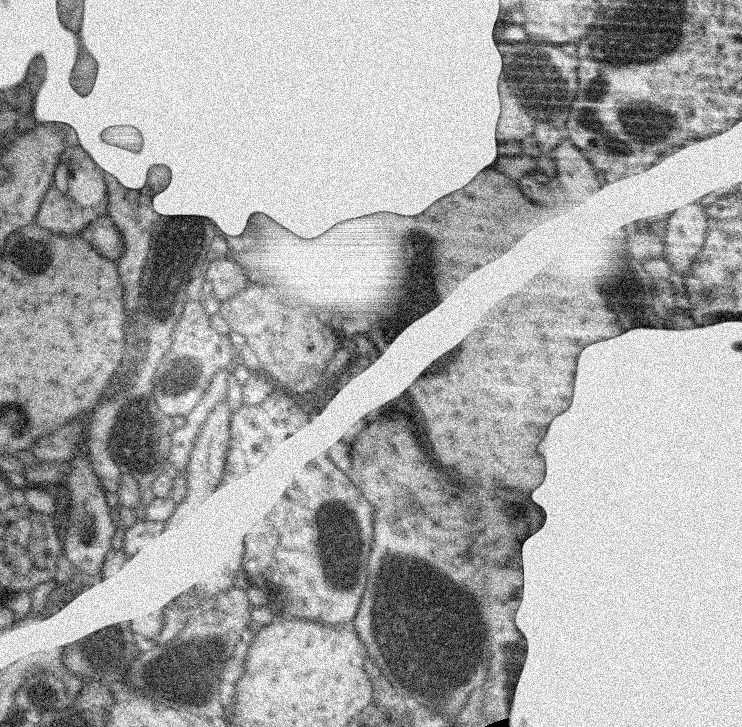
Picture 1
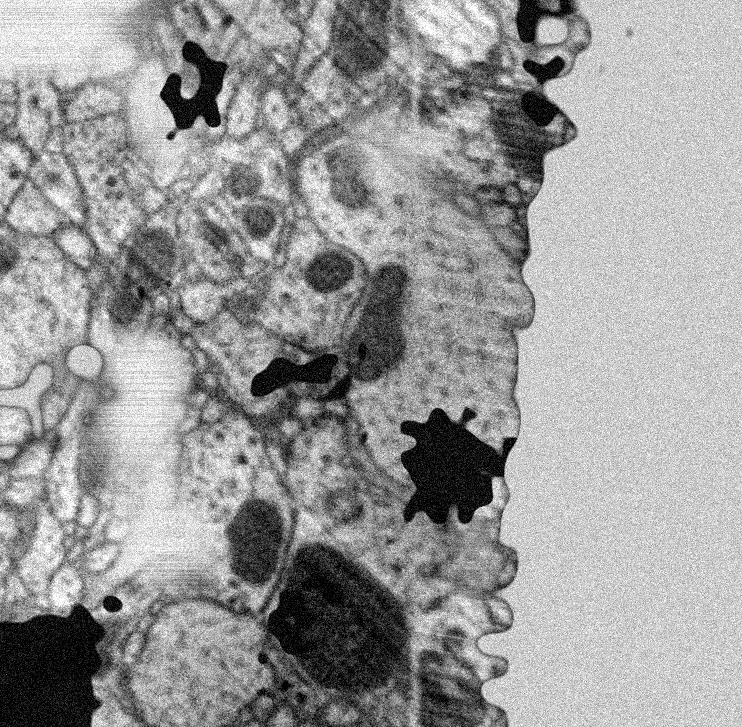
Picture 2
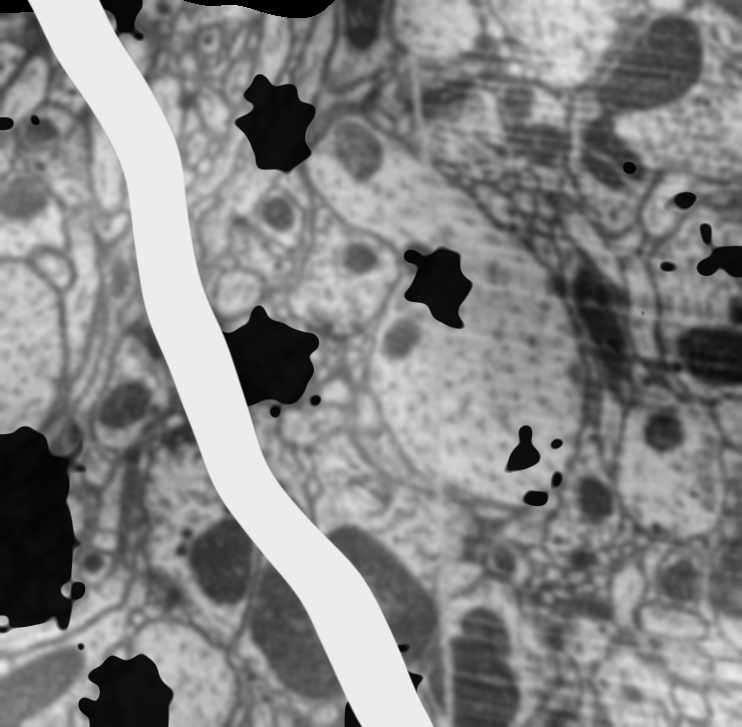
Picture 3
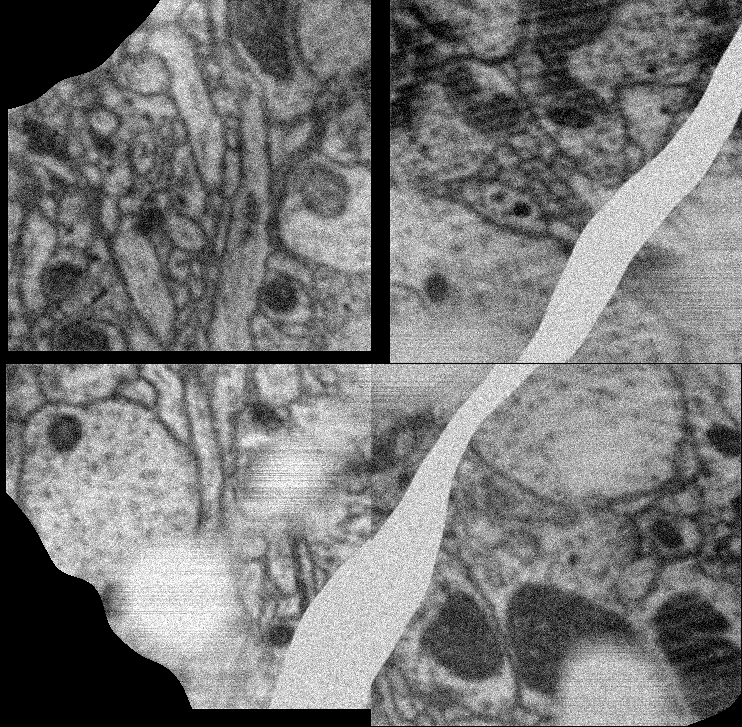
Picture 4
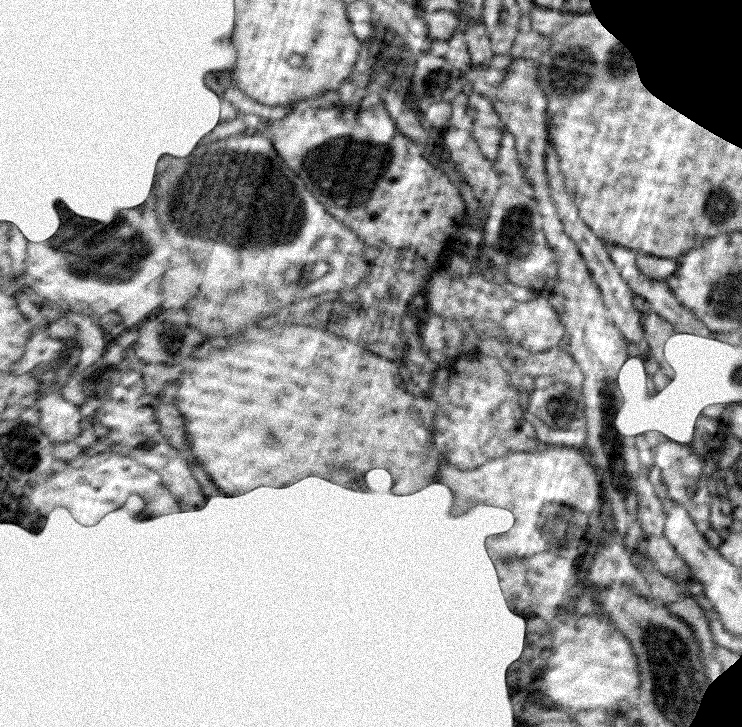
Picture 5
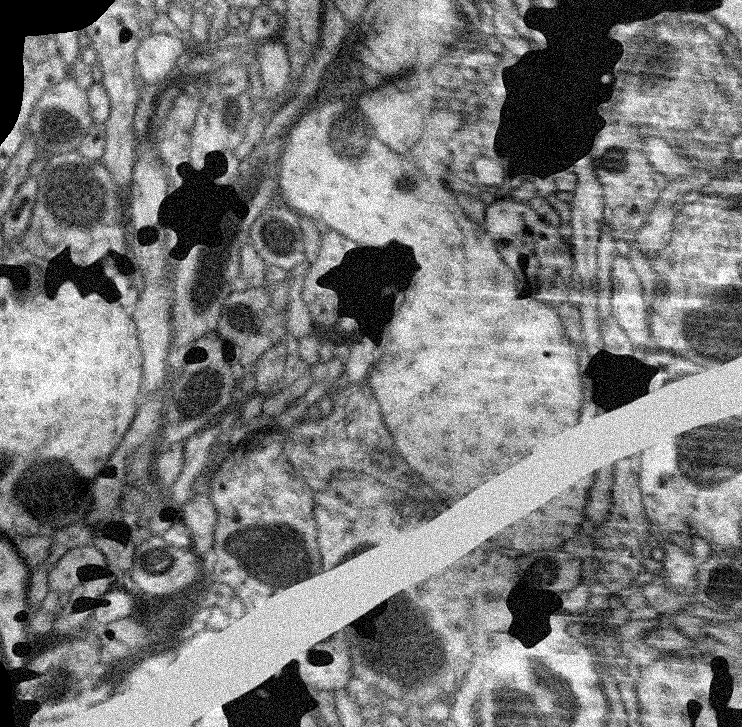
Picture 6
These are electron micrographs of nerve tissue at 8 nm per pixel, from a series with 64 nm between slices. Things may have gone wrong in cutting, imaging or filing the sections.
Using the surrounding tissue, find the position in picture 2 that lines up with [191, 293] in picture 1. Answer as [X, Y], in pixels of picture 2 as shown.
[157, 308]

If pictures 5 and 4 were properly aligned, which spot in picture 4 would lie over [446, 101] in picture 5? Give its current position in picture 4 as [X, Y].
[280, 614]

